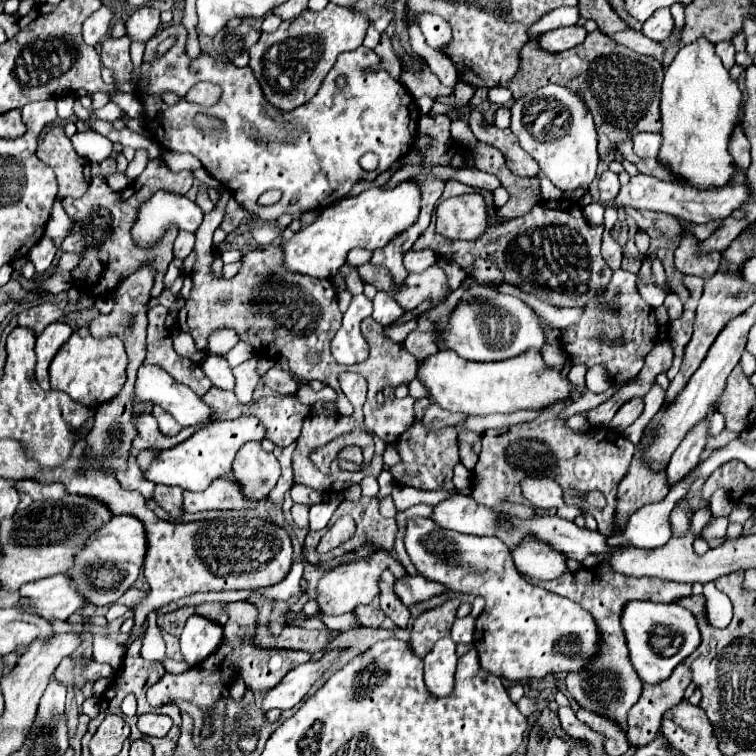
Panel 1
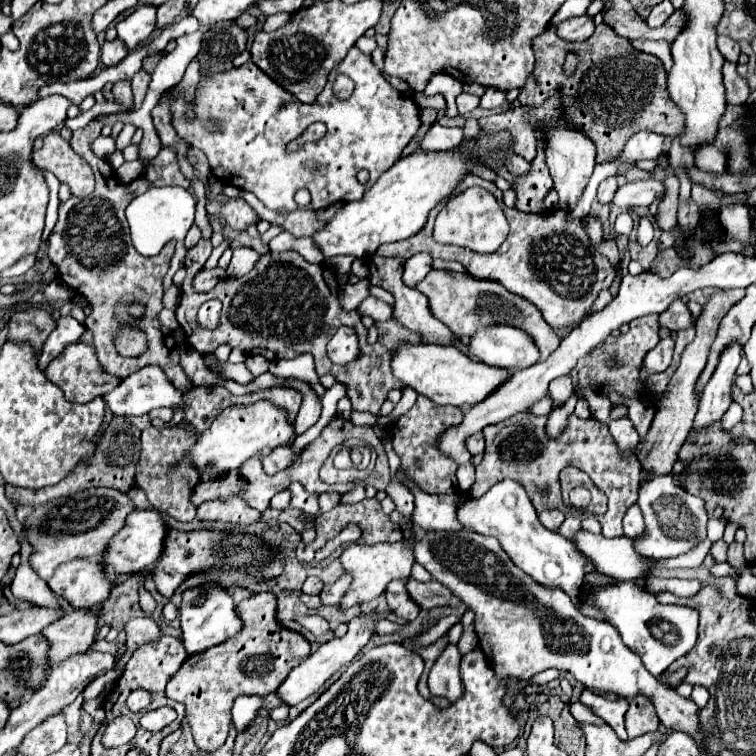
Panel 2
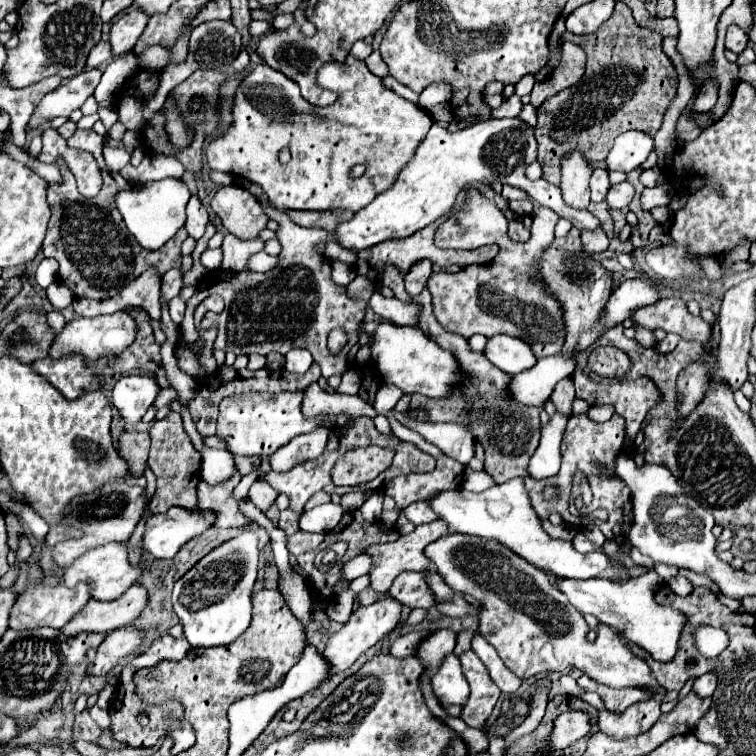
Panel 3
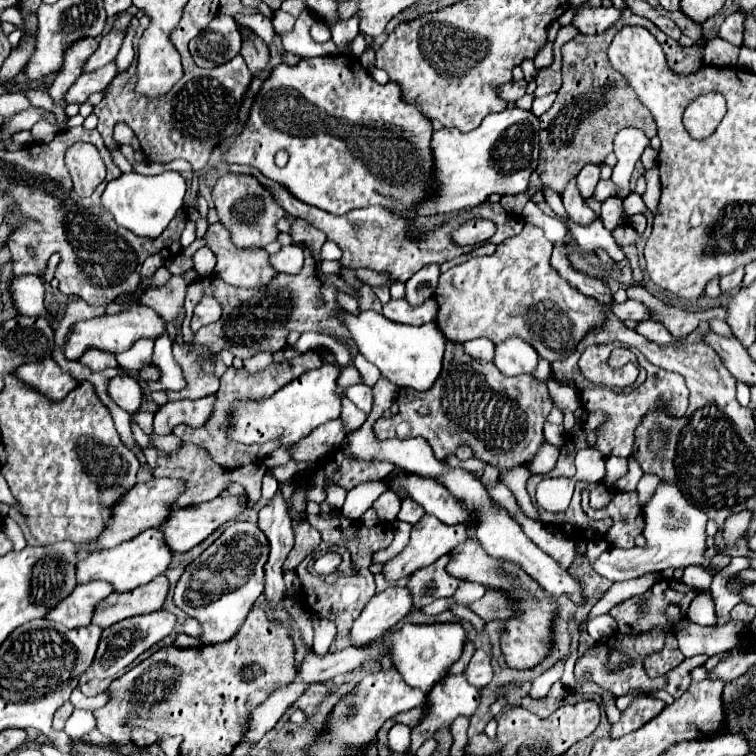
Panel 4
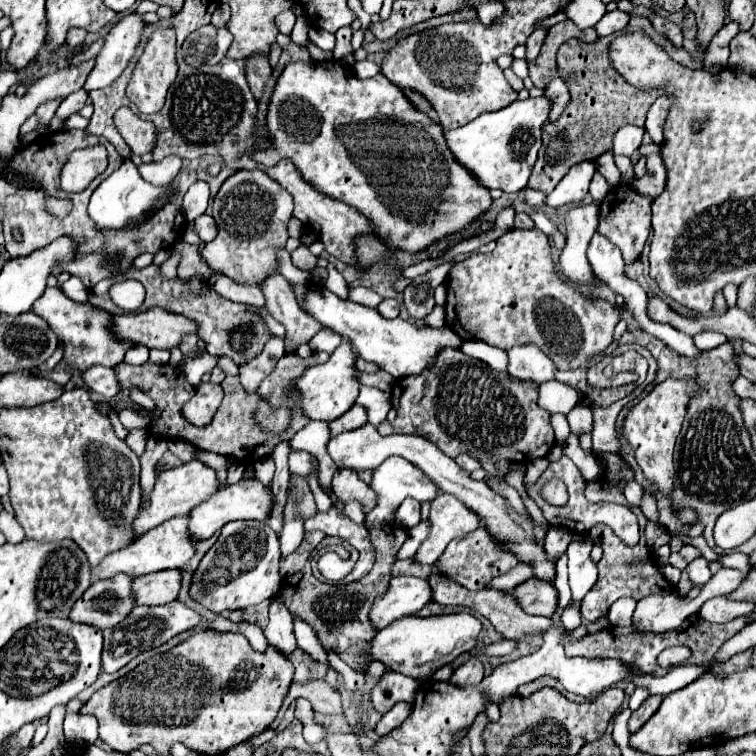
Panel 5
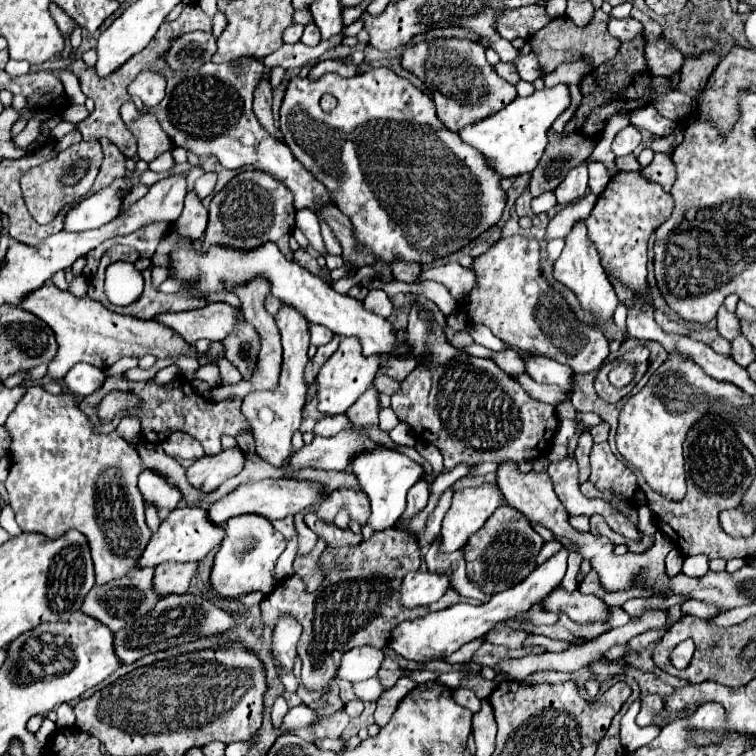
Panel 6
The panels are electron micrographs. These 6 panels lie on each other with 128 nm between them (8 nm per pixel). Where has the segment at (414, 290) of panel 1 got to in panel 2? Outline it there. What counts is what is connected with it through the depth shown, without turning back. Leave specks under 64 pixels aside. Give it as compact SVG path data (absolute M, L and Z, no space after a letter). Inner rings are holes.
M430 270L428 276L418 284L418 290L428 296L428 304L432 314L446 324L456 336L472 336L476 334L478 326L480 328L490 328L496 324L508 324L514 328L524 330L538 346L540 350L540 360L548 358L558 346L560 346L560 336L552 330L552 326L540 316L540 310L524 296L510 294L500 282L496 280L476 280L474 276L450 272L450 270Z

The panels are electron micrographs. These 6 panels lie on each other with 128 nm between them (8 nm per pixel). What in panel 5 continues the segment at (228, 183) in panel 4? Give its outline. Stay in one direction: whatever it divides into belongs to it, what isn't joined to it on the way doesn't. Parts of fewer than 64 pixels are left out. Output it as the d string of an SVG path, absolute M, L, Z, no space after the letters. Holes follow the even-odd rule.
M238 170L214 196L212 218L218 224L218 236L202 246L202 258L238 284L260 286L268 276L278 274L276 252L286 246L292 208L288 190L280 188L264 170Z

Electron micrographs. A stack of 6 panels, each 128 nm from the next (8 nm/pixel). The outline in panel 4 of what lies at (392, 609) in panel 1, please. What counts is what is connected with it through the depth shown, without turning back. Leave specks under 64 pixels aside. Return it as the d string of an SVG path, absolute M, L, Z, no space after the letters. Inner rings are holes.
M444 554L434 564L426 566L426 568L420 568L412 574L412 578L408 582L408 588L412 592L412 600L414 600L416 608L432 604L438 598L452 596L458 590L458 586L462 584L462 580L456 580L454 576L448 576L448 572L446 572L448 556L452 556L452 554Z

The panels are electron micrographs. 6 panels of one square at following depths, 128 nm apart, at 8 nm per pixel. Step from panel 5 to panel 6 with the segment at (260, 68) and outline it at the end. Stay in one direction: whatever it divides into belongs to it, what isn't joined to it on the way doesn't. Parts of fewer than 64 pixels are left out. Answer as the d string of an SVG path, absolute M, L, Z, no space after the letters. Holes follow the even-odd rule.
M260 80L258 88L254 92L254 114L256 114L258 122L268 130L268 134L272 134L272 136L276 136L276 140L284 142L284 136L272 118L272 88L270 88L268 80Z

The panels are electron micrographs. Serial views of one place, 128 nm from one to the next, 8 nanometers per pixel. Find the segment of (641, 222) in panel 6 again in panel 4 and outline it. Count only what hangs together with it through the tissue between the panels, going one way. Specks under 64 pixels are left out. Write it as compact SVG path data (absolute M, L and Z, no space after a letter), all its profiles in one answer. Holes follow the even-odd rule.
M624 222L620 226L616 226L612 230L612 236L614 240L618 242L618 246L630 246L630 244L636 244L636 240L640 238L640 234L634 230L634 226L630 222Z

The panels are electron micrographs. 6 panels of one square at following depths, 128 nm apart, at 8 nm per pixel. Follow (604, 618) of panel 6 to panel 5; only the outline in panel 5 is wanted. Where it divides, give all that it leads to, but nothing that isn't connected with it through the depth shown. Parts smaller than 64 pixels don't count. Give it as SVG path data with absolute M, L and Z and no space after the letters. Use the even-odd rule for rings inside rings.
M526 580L512 594L526 614L554 616L558 608L558 590L554 588L554 584L540 584L540 580Z

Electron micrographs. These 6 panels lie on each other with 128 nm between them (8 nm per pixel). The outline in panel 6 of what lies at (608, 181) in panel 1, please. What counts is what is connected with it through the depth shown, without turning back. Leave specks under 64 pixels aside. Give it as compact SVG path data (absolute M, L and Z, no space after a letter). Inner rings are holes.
M580 164L568 172L564 182L554 190L558 204L570 204L588 192L588 172L586 164Z

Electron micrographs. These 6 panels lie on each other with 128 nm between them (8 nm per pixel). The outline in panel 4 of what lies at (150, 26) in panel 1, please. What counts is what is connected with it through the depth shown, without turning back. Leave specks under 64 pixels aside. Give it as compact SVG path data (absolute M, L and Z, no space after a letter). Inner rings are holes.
M108 32L106 36L102 36L100 46L98 46L96 52L86 60L82 74L94 72L94 70L106 66L110 60L114 60L116 54L118 54L118 50L120 50L120 46L122 46L122 40L124 40L124 34L120 34L120 32Z

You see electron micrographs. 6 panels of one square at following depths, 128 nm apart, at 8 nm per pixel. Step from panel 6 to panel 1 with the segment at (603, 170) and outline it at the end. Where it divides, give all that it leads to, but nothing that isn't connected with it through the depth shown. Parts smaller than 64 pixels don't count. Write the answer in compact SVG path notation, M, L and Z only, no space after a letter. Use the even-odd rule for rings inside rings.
M638 174L632 176L626 186L620 188L616 196L616 206L630 206L634 210L654 210L654 212L664 212L672 214L676 218L684 218L688 222L698 222L706 224L724 216L730 216L732 210L740 208L740 204L748 198L748 186L746 184L734 184L734 186L724 186L720 192L698 192L698 188L692 186L676 186L670 182L662 182L654 176Z

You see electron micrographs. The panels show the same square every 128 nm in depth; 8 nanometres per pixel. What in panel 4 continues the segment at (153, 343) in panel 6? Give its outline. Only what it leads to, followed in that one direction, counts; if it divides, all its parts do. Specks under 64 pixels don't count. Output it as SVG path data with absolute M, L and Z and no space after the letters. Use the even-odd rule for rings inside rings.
M88 348L88 352L84 352L79 362L86 368L90 368L92 372L100 372L100 370L106 370L106 368L118 368L116 356L110 354L110 352L98 350L98 348Z

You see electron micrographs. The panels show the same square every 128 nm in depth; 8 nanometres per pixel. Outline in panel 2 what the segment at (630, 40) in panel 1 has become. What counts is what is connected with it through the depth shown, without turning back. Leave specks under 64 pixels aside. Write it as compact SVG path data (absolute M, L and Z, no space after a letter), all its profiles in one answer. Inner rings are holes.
M634 40L632 46L640 52L648 52L648 54L658 56L667 72L672 68L671 45L668 42L664 42L664 40L658 40L658 42L656 40Z

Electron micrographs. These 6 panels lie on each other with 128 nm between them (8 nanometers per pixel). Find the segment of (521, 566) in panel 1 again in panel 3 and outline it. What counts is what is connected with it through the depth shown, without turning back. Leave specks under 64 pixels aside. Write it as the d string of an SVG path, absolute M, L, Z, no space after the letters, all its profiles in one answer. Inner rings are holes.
M514 478L504 484L498 484L494 488L488 488L484 492L468 492L464 488L456 488L450 492L440 492L432 498L428 498L430 508L442 518L452 530L462 534L480 536L486 540L498 540L500 544L514 550L518 556L534 564L536 568L544 570L546 574L554 574L558 578L596 578L606 576L612 572L614 576L626 574L630 578L630 570L612 564L609 558L602 552L590 552L580 554L574 550L570 540L554 540L550 538L538 520L538 514L534 512L528 494L524 490L524 480Z

